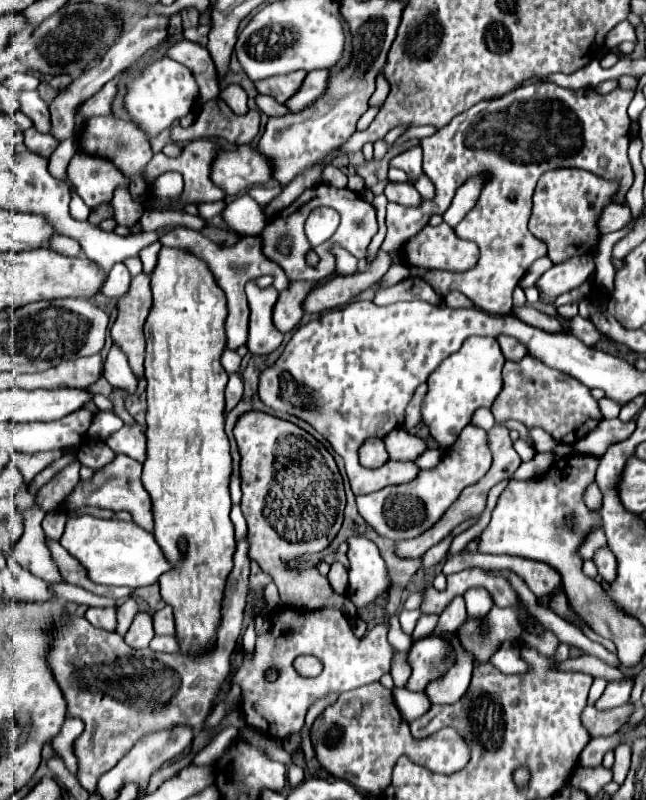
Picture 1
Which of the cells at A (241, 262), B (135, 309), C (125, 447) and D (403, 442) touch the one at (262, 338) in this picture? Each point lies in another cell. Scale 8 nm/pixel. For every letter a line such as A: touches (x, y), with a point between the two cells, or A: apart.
A: touches (248, 308)
B: apart
C: apart
D: apart

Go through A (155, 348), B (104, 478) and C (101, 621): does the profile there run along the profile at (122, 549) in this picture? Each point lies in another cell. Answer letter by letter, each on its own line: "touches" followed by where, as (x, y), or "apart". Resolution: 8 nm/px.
A: touches (164, 556)
B: touches (141, 526)
C: apart

